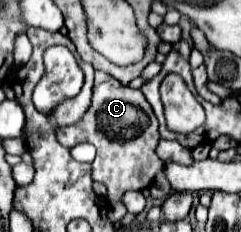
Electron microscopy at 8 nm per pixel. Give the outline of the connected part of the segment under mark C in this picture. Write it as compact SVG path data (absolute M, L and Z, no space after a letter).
M96 72L92 104L80 122L58 128L58 142L62 146L76 146L80 142L90 142L96 146L96 160L92 162L92 178L106 184L106 200L116 204L128 190L144 190L150 186L156 172L164 168L164 162L156 156L156 146L160 140L158 120L152 106L140 90L122 86L116 78Z

